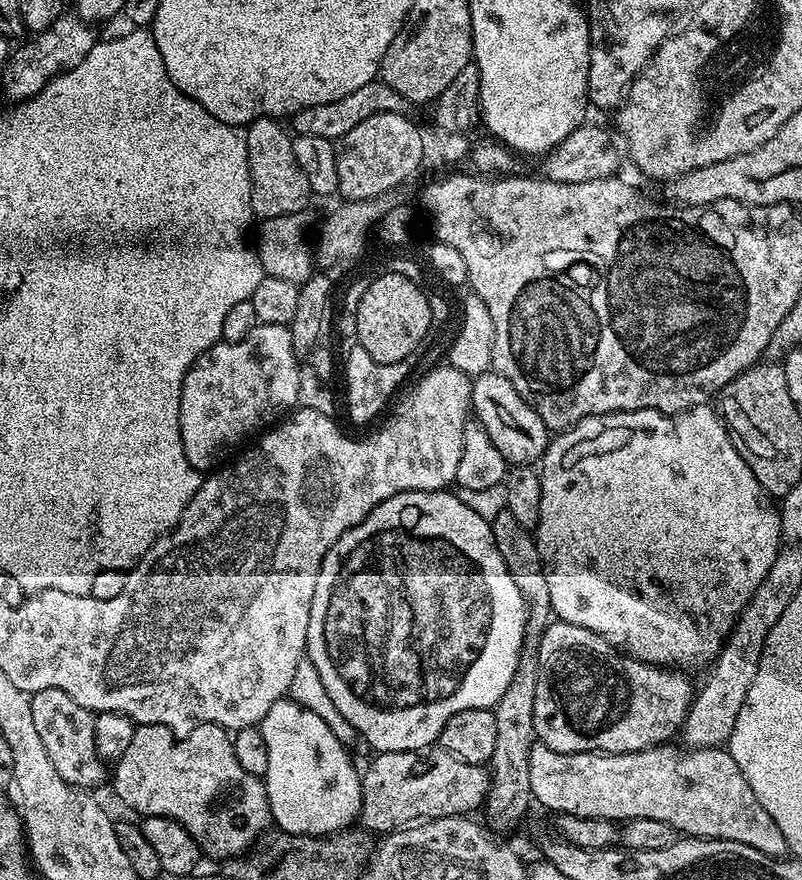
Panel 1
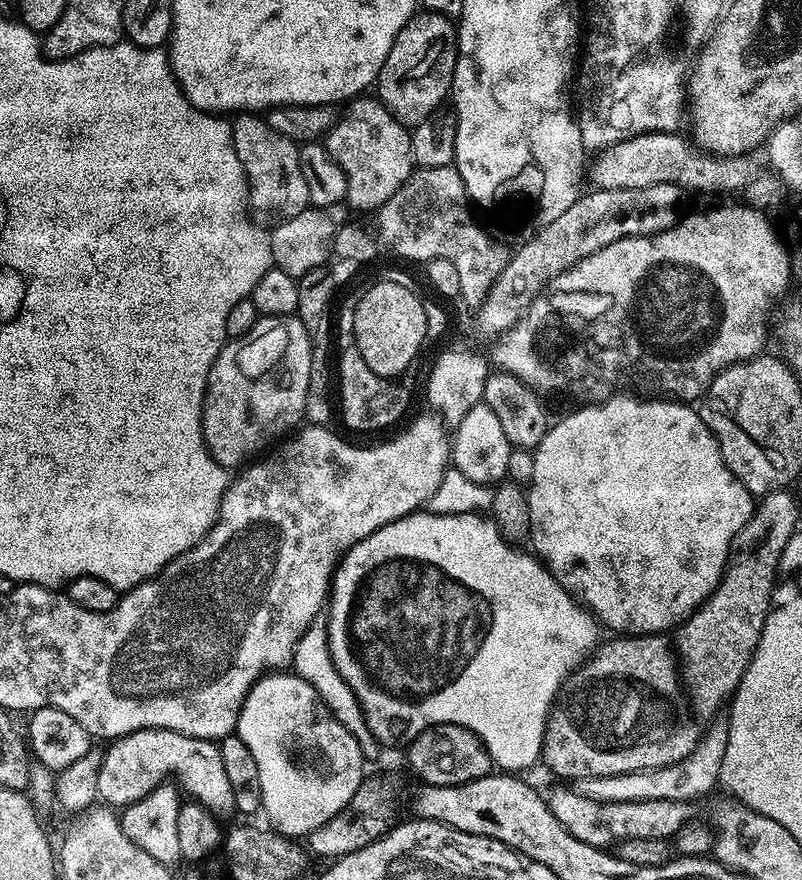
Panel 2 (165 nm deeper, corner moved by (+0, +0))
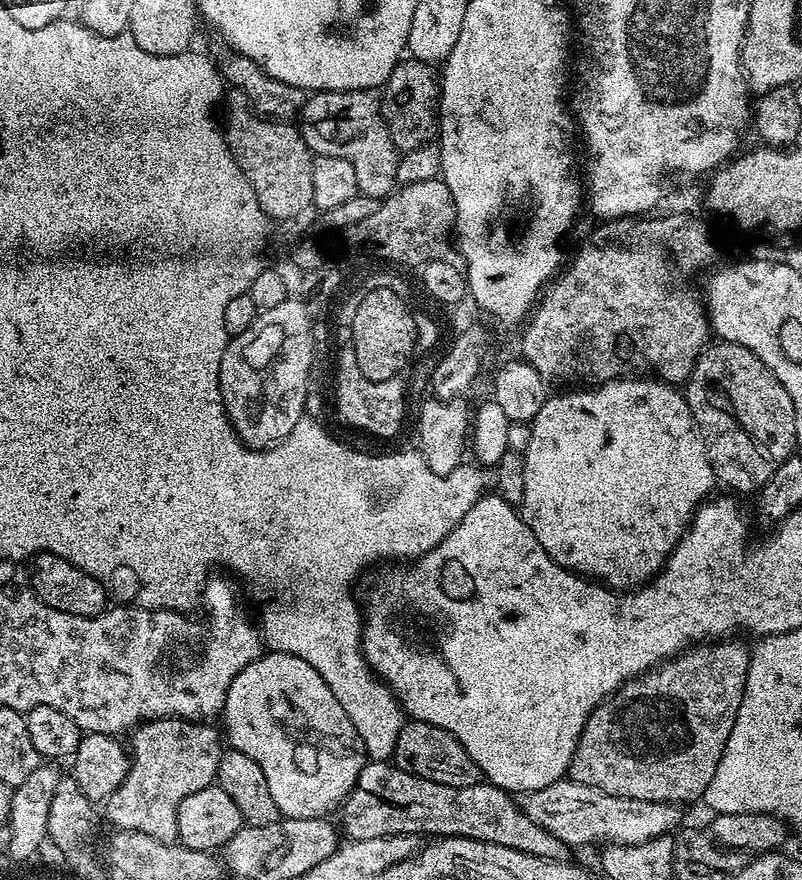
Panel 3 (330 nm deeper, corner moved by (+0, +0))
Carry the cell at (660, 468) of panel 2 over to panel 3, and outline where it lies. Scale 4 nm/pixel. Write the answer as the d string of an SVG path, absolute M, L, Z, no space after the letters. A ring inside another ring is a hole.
M637 378L634 380L611 380L608 384L601 384L593 387L591 390L584 390L588 392L568 392L565 396L556 396L556 394L549 395L548 399L544 401L542 410L538 410L538 414L530 421L532 425L532 437L530 438L530 446L523 452L524 466L525 466L525 496L524 500L518 505L520 517L526 522L526 526L530 526L530 530L539 536L542 550L546 550L548 557L555 561L558 566L568 569L569 572L575 572L577 576L583 576L587 579L597 581L612 590L635 590L648 583L661 568L668 563L668 556L671 555L676 548L676 543L684 537L684 531L688 529L688 525L692 523L692 513L704 503L708 492L712 488L712 484L717 483L716 475L712 469L710 458L706 454L706 446L704 439L701 438L699 432L696 431L696 423L692 420L690 414L690 406L688 405L685 393L677 390L673 385L661 382L656 378Z

